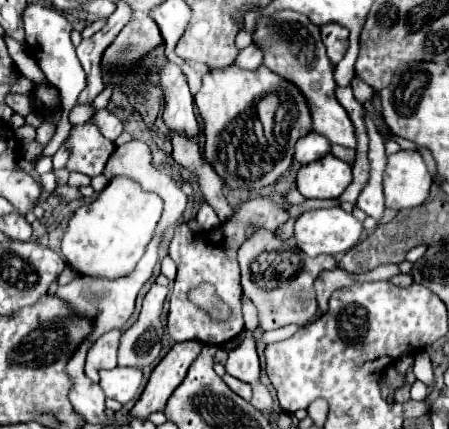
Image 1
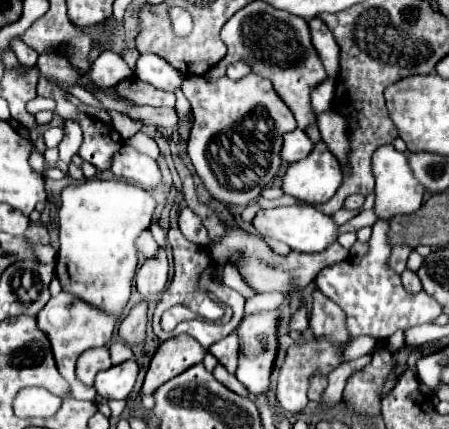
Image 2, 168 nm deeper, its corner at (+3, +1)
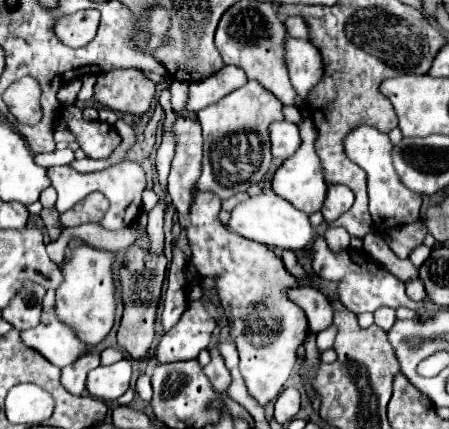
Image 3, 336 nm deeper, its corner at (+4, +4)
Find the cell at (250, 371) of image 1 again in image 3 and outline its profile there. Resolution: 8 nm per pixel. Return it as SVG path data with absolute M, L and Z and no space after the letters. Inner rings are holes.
M194 193L188 225L192 265L202 277L216 281L218 299L230 319L230 335L240 353L240 373L248 393L260 405L266 405L278 399L296 363L296 349L308 335L308 321L304 311L284 295L284 289L294 287L296 281L286 271L282 259L270 247L226 229L216 217L216 211L220 211L220 199L216 195Z

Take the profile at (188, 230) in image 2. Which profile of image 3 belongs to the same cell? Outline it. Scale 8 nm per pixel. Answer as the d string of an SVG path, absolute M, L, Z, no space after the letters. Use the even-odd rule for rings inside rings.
M178 115L174 131L178 137L178 147L168 177L168 193L176 211L180 215L190 215L196 191L194 185L202 167L202 131L196 119L186 119L182 115Z

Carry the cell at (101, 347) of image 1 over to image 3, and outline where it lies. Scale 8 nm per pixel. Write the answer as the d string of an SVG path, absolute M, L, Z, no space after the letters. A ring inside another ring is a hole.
M88 353L88 355L80 357L76 363L72 363L72 367L62 369L62 385L74 395L82 395L82 391L86 389L88 371L98 365L100 365L98 353Z

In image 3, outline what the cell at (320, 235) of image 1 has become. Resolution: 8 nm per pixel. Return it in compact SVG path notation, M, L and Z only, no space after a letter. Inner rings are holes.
M264 191L262 195L250 197L248 201L242 201L240 205L236 205L232 209L230 215L232 215L230 223L228 223L230 231L234 231L246 239L270 245L270 247L304 251L314 241L314 227L310 223L310 215L296 209L294 205L290 205L286 199L278 197L272 191Z

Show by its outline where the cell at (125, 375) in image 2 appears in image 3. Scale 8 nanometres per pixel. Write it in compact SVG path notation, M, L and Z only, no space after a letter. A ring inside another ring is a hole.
M122 359L114 365L100 365L88 373L88 383L86 389L90 395L104 399L104 401L114 401L120 395L126 393L130 387L130 377L132 377L132 363L130 359Z

